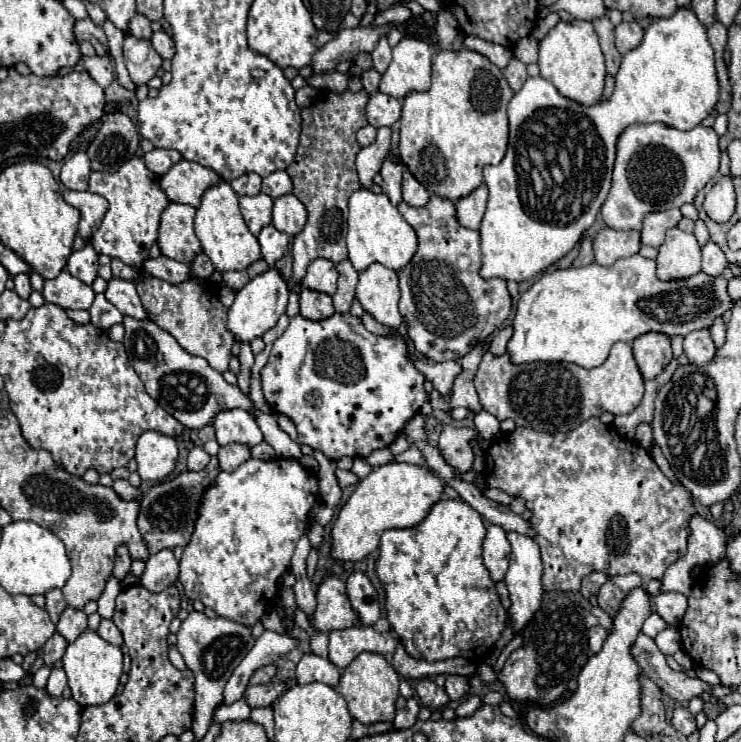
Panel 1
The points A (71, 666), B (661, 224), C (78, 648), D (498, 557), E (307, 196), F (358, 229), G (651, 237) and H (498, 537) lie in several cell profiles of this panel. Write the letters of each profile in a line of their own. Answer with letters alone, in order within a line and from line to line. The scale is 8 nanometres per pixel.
A C
B G
D H
E
F

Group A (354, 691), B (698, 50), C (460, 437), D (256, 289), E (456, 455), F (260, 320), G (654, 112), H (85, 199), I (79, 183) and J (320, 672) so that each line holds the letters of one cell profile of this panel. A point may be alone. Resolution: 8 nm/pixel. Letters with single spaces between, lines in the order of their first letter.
A
B G
C E
D F
H
I
J

